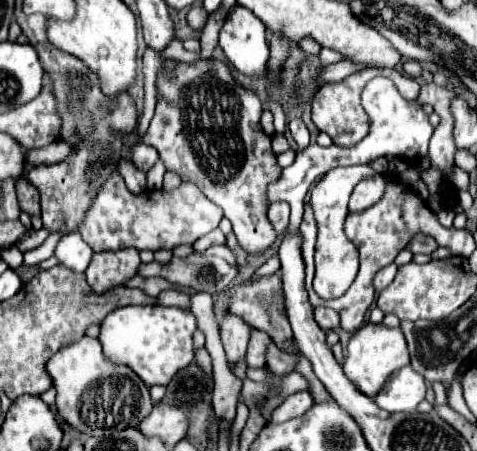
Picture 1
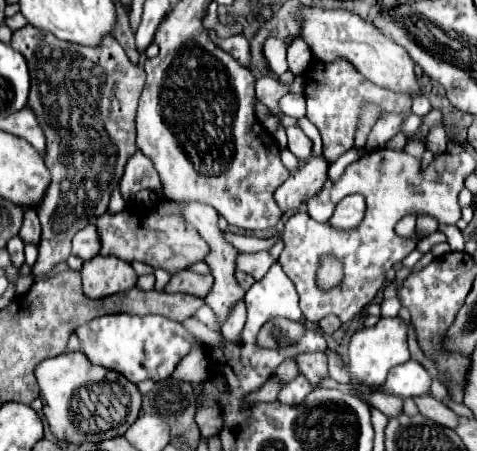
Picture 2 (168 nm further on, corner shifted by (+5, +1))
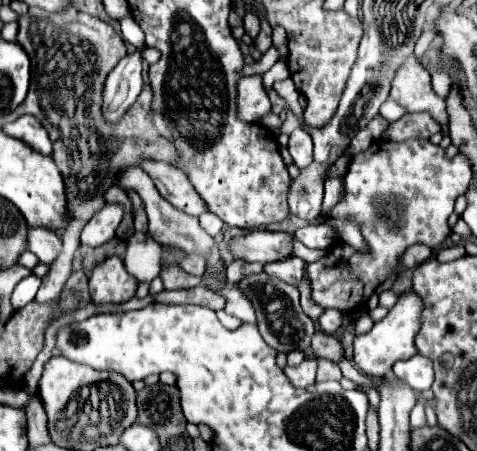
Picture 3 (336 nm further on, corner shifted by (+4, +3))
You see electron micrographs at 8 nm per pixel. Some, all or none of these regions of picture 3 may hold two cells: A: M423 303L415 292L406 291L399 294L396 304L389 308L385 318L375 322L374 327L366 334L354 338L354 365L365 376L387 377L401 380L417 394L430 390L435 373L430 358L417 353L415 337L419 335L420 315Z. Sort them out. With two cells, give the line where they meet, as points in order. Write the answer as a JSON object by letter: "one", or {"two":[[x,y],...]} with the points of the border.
{"A":{"two":[[417,353],[397,361],[392,366],[393,377]]}}

